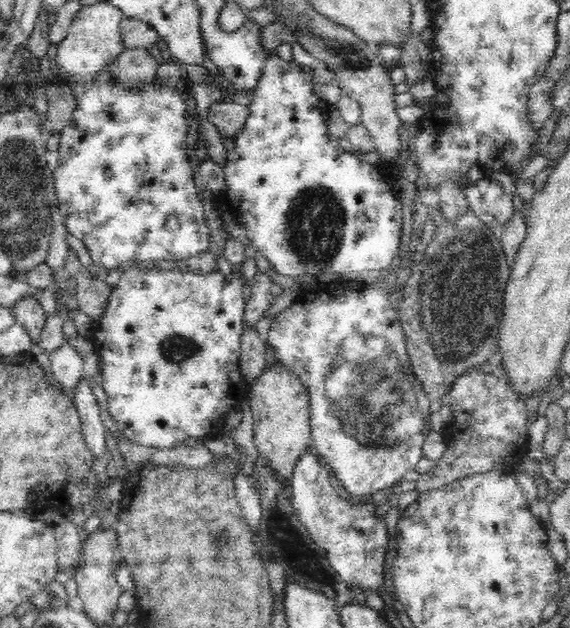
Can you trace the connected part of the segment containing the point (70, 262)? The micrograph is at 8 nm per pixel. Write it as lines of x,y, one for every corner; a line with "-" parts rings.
74,248
69,249
62,269
65,275
76,279
79,310
93,320
99,320
108,306
114,286
91,277
88,269
80,263
78,252

